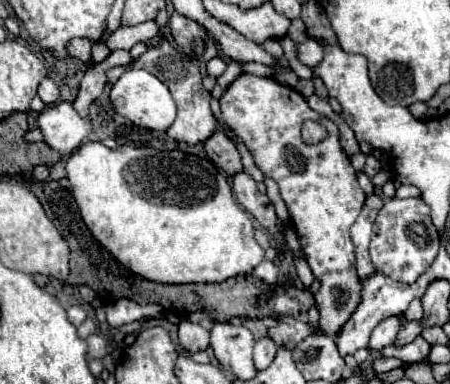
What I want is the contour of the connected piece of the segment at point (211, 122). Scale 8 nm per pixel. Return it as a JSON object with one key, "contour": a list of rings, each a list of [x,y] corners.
{"contour":[[[163,39],[159,47],[149,47],[139,59],[133,59],[127,65],[113,67],[111,73],[107,73],[109,83],[117,81],[129,69],[145,69],[145,71],[153,73],[159,81],[165,79],[165,85],[169,87],[169,91],[173,95],[173,101],[177,105],[177,117],[175,117],[173,125],[167,129],[167,135],[171,139],[177,139],[177,141],[183,141],[183,143],[189,143],[189,145],[197,145],[197,143],[207,141],[207,137],[211,137],[211,133],[215,133],[215,129],[217,129],[215,127],[215,117],[213,117],[213,111],[209,107],[211,93],[205,91],[203,85],[201,85],[199,67],[187,55],[183,55],[177,47],[167,43],[167,39]]]}

